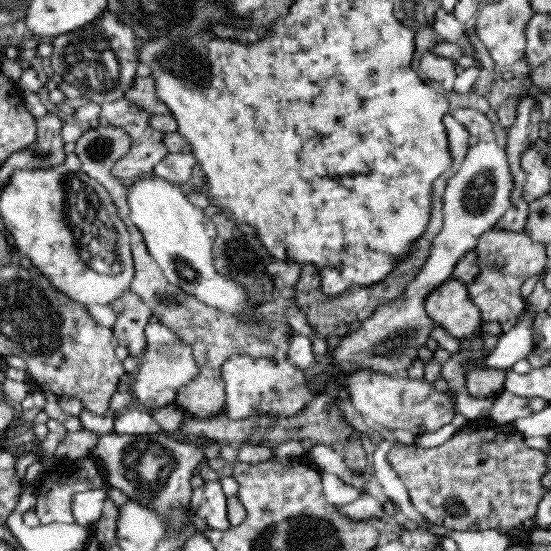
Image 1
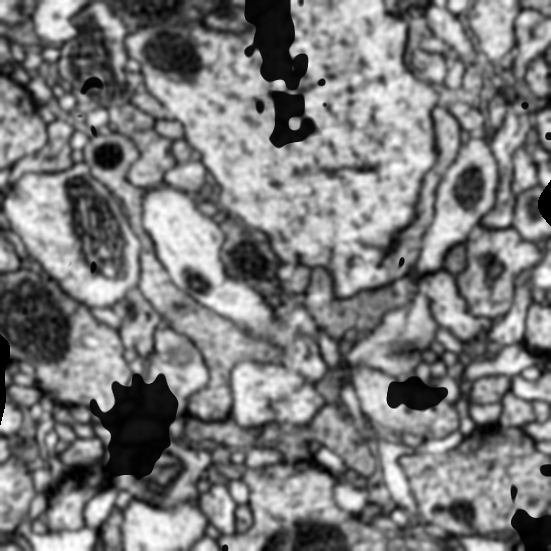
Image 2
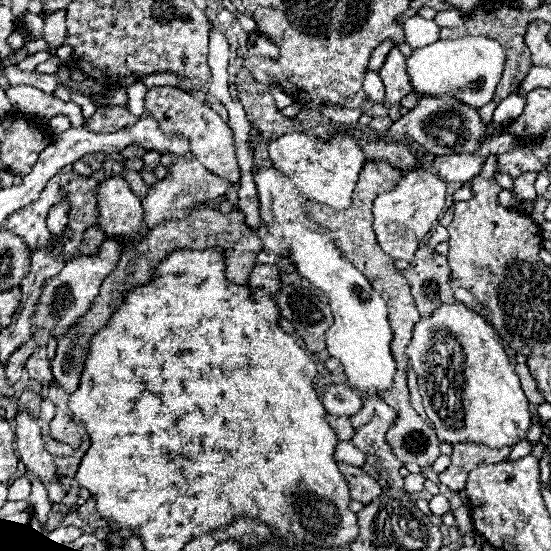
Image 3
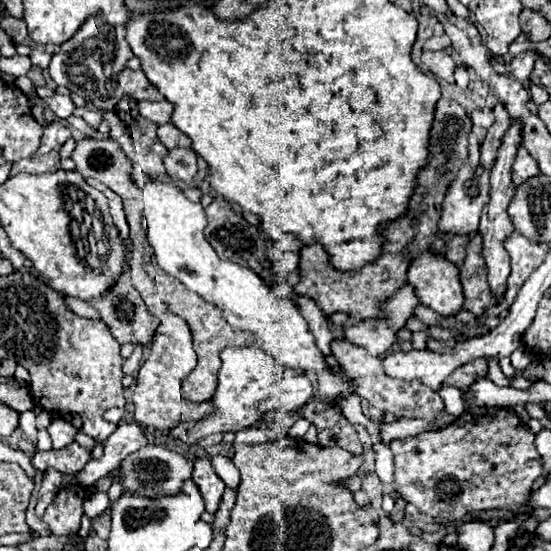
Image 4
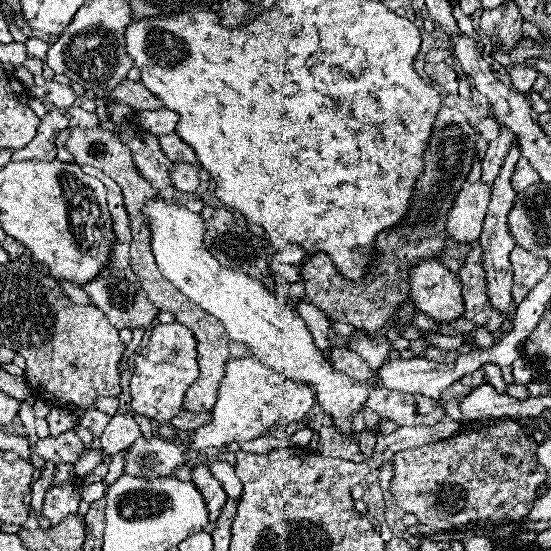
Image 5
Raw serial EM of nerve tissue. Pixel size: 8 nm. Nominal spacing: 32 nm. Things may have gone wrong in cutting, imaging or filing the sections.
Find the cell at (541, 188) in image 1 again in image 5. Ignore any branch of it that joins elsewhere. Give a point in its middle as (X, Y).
(525, 176)

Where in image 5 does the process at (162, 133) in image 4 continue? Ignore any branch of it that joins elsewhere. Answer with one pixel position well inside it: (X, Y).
(179, 152)

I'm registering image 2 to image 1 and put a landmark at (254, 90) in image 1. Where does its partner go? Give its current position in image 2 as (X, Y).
(245, 84)

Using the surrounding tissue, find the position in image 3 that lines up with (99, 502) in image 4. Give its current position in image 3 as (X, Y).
(504, 113)

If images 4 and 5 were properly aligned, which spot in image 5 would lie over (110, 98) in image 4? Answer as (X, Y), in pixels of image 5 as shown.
(107, 87)

